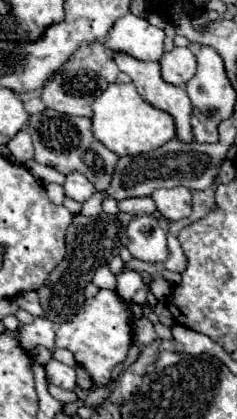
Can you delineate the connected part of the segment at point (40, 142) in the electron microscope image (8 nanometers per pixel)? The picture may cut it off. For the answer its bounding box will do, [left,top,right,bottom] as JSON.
[26,109,118,191]

